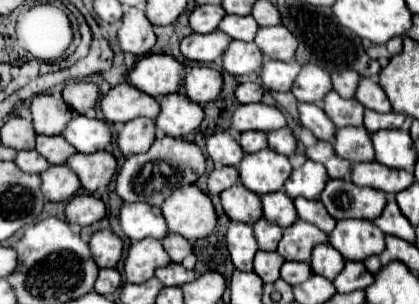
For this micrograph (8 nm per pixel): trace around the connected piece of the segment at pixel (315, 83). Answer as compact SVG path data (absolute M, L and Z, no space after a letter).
M302 65L302 71L296 77L292 93L298 101L306 103L320 103L322 97L332 89L330 75L318 65Z

